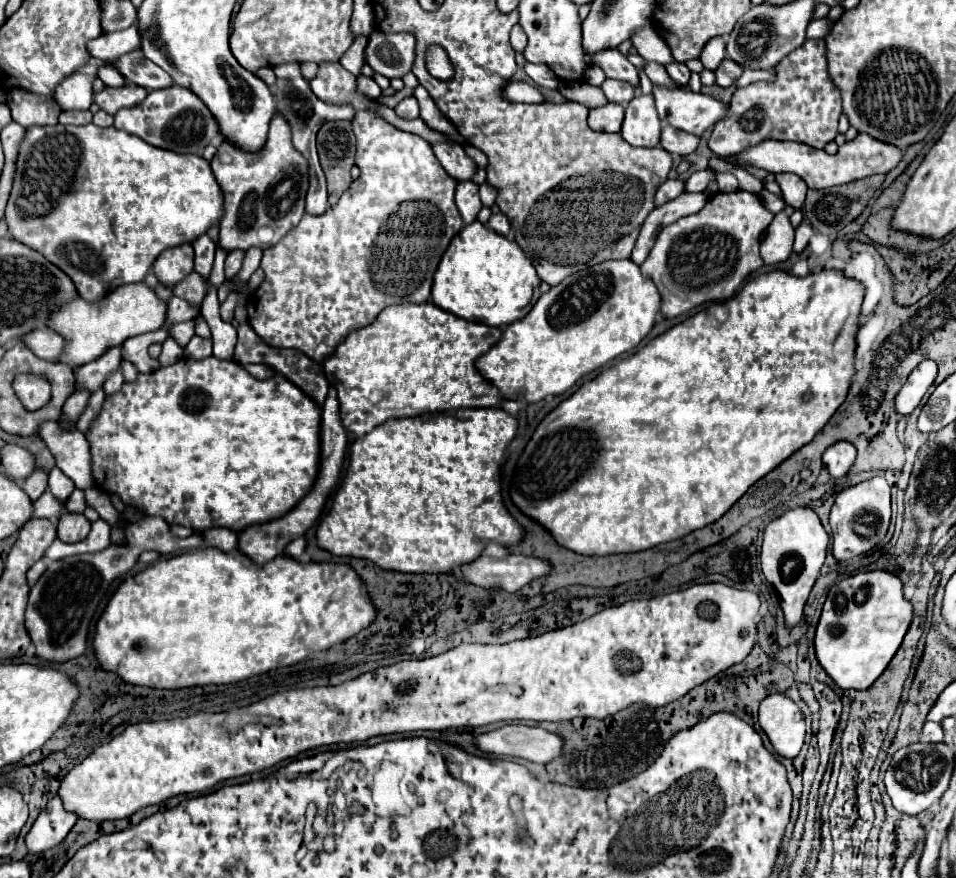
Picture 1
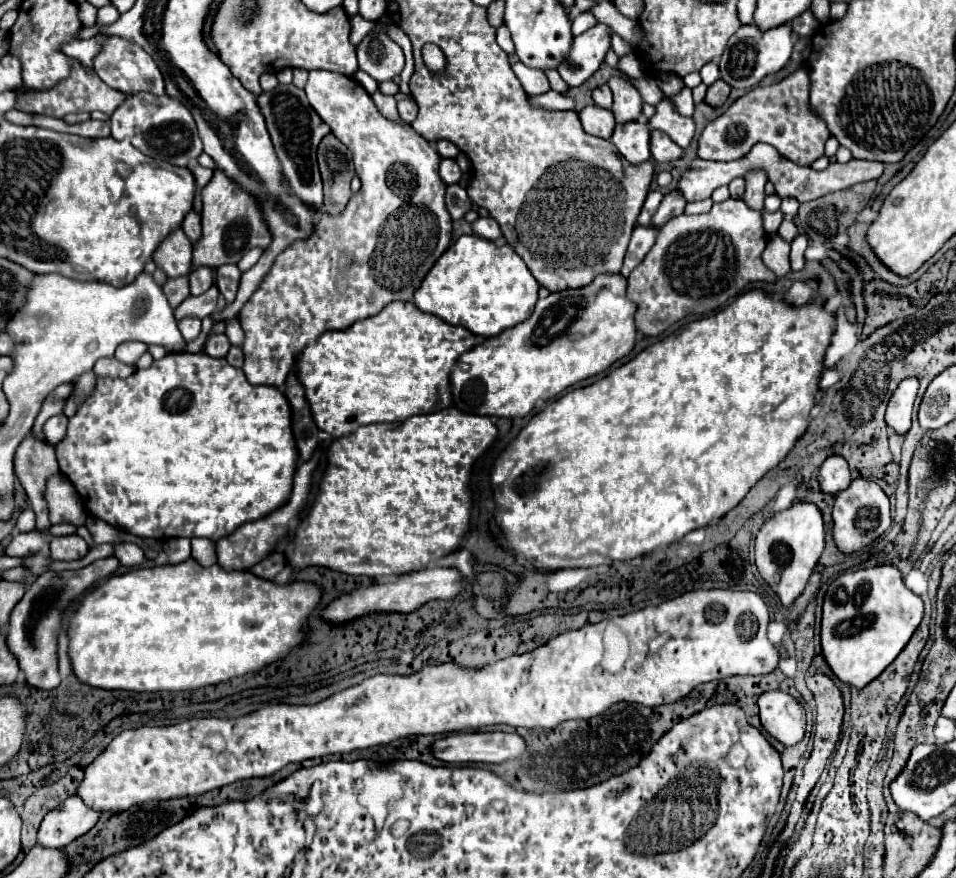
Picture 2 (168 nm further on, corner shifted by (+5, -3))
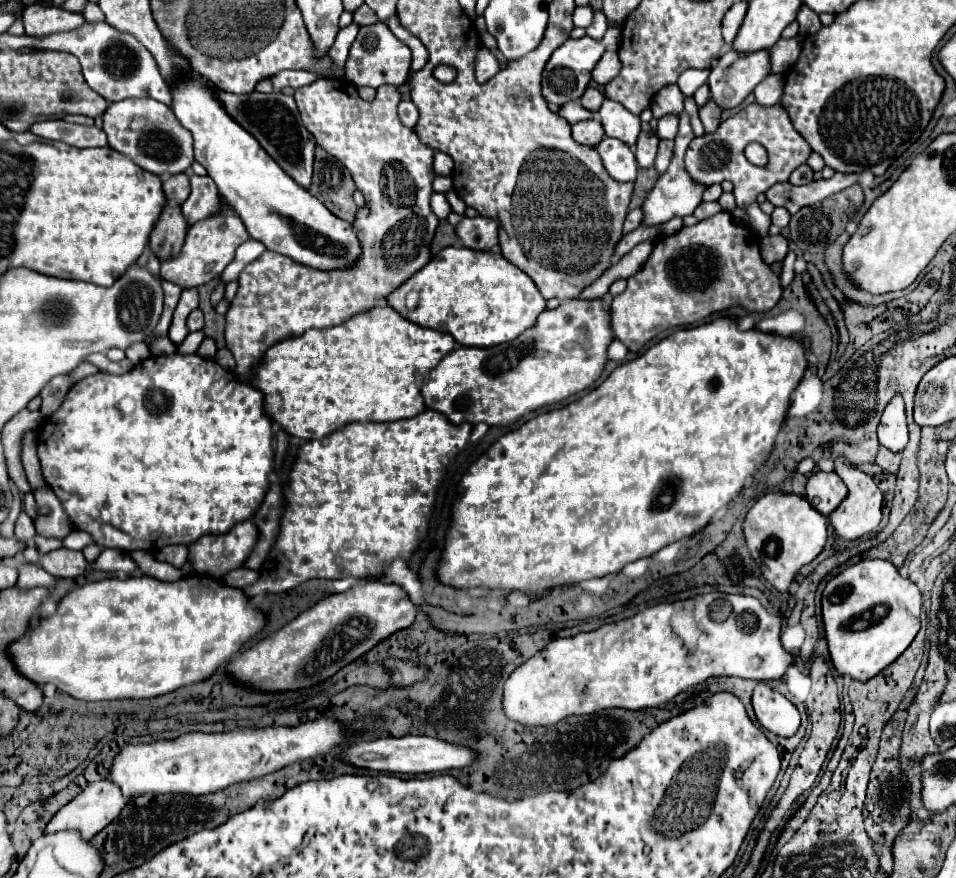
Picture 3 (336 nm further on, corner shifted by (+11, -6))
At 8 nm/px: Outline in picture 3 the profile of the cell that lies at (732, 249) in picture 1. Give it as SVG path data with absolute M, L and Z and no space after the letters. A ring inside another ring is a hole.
M722 210L716 216L710 216L694 226L682 226L672 236L662 236L656 240L652 256L648 256L644 268L636 272L636 276L630 276L626 290L612 300L612 328L614 336L622 340L628 350L638 352L648 340L652 340L666 328L694 324L698 320L704 320L712 312L726 310L734 304L740 304L746 310L766 312L778 302L780 296L780 278L762 260L758 238L752 236L752 230L746 224L738 224L730 212Z

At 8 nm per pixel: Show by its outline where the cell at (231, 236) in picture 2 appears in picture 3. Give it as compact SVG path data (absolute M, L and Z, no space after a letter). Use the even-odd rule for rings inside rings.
M222 200L216 214L210 214L208 218L204 218L188 228L186 242L184 242L180 254L162 264L160 276L182 288L194 288L194 286L206 284L212 278L222 274L222 270L234 260L236 248L248 240L250 240L250 236L244 228L240 216L232 208L228 208L228 204Z

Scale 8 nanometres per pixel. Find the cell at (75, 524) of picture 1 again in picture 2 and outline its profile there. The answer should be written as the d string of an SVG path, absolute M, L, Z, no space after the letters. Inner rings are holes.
M80 535L52 537L50 541L50 557L54 561L74 561L74 559L82 559L86 553L88 553L88 545Z

